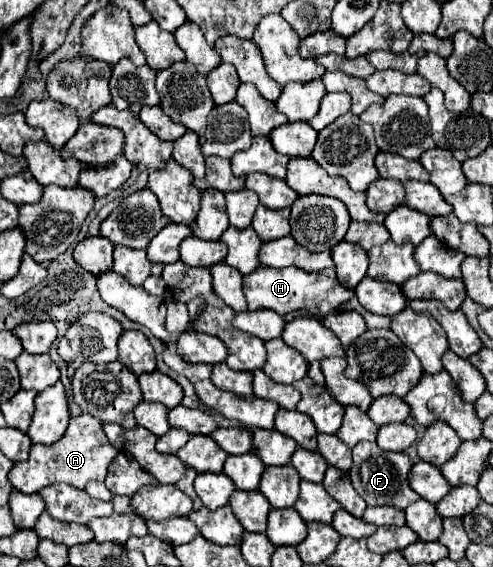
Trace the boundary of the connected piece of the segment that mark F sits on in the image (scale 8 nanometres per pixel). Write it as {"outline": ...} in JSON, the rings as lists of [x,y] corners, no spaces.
{"outline":[[[358,442],[352,450],[352,458],[354,458],[354,464],[348,474],[350,474],[354,490],[366,500],[366,504],[370,506],[390,504],[404,510],[412,502],[420,500],[420,496],[408,486],[408,472],[412,468],[408,454],[380,450],[376,442]]]}

